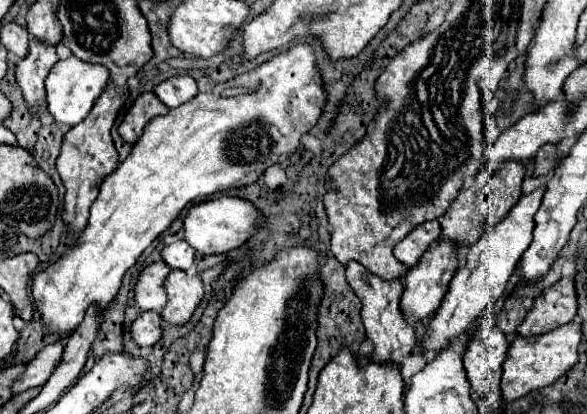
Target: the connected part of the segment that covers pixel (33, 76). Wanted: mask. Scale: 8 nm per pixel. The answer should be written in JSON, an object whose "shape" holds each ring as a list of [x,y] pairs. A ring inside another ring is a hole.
{"shape":[[[32,37],[28,55],[20,59],[16,67],[16,81],[22,87],[26,103],[32,105],[30,109],[34,115],[40,113],[40,103],[44,103],[44,97],[46,97],[44,79],[48,77],[56,61],[58,57],[56,57],[54,47]]]}

